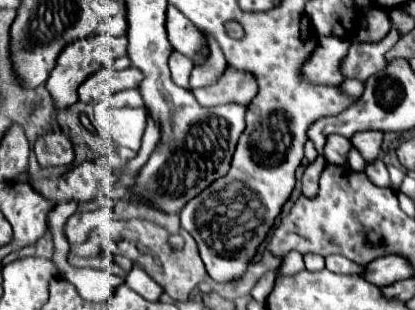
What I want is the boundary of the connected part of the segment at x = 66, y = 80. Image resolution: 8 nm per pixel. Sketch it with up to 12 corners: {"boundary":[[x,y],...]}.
{"boundary":[[76,40],[46,88],[58,108],[78,102],[78,86],[116,56],[108,40]]}

